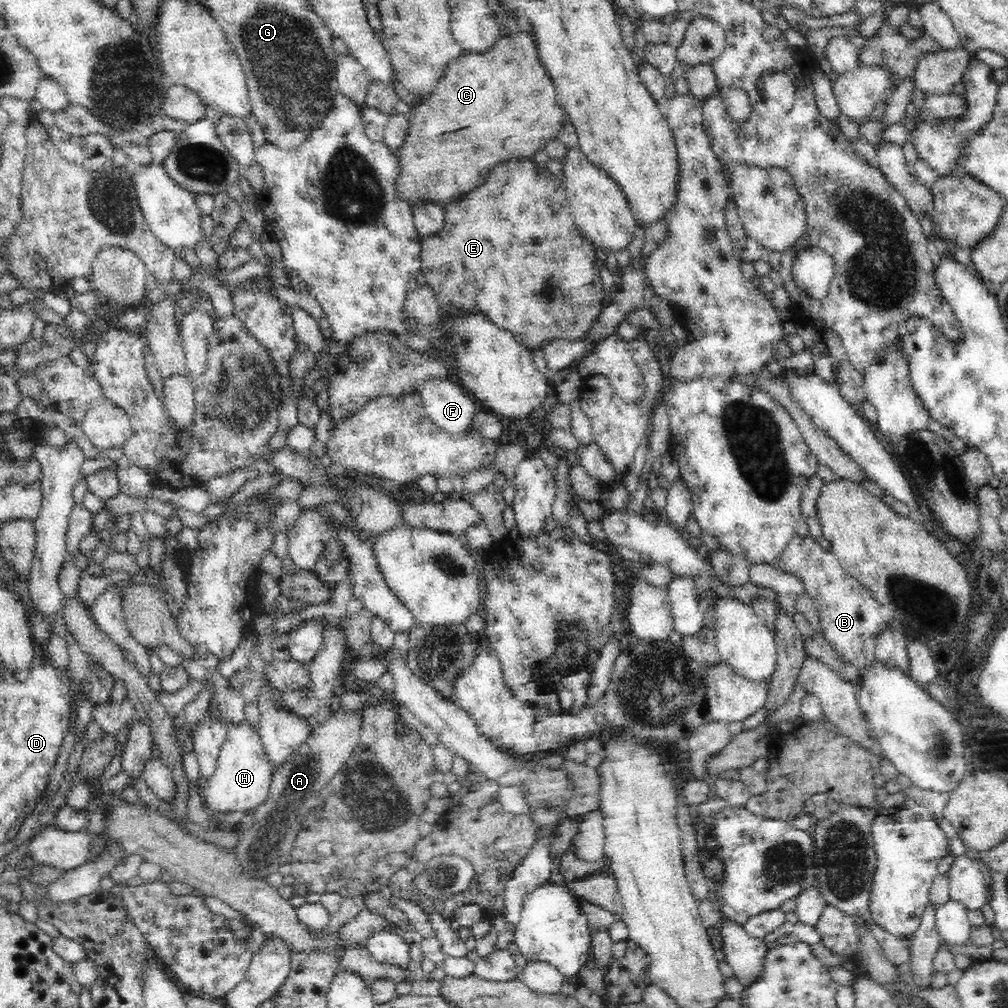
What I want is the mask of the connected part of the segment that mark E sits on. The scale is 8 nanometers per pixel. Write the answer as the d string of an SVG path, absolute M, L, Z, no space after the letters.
M511 159L510 162L498 163L498 166L492 169L488 178L481 185L462 196L458 196L458 198L448 200L443 205L443 209L442 228L436 234L421 239L421 273L427 284L433 289L442 310L477 311L478 314L484 314L496 326L514 335L516 341L530 352L536 349L542 350L542 346L548 345L549 342L576 342L586 338L590 330L593 329L593 324L600 316L600 312L604 310L608 298L604 291L602 292L602 284L600 284L601 263L596 257L596 249L590 241L582 236L580 229L576 226L561 179L554 178L545 168L540 168L533 159Z

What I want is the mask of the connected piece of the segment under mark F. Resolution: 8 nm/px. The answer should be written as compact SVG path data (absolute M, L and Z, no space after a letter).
M428 380L420 391L427 416L444 434L460 437L468 433L474 416L480 410L476 400L465 394L457 383L446 380Z

